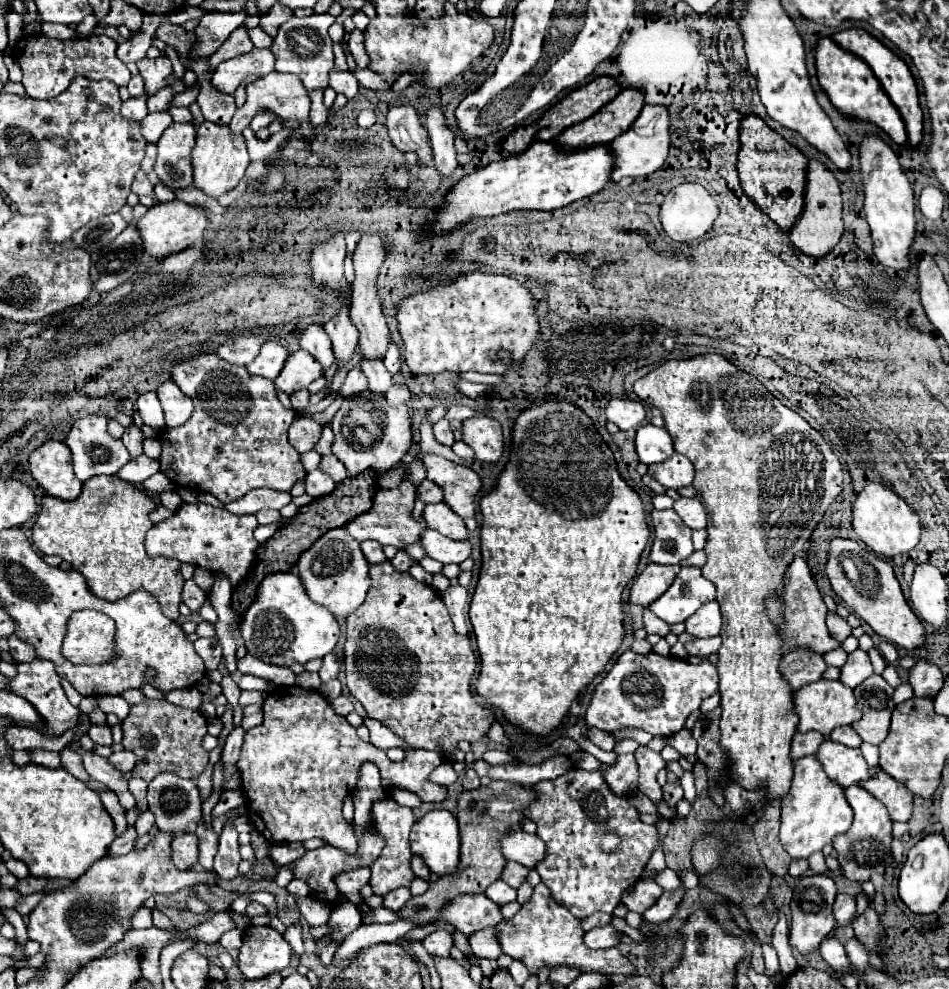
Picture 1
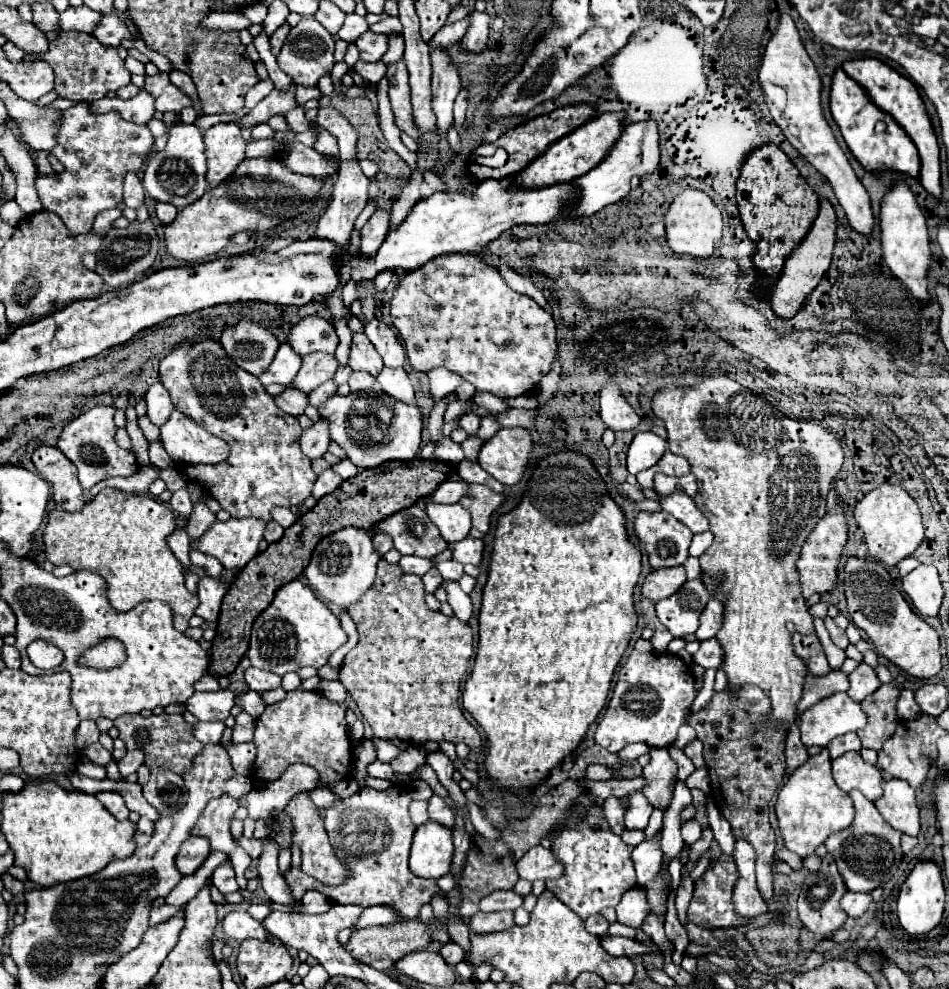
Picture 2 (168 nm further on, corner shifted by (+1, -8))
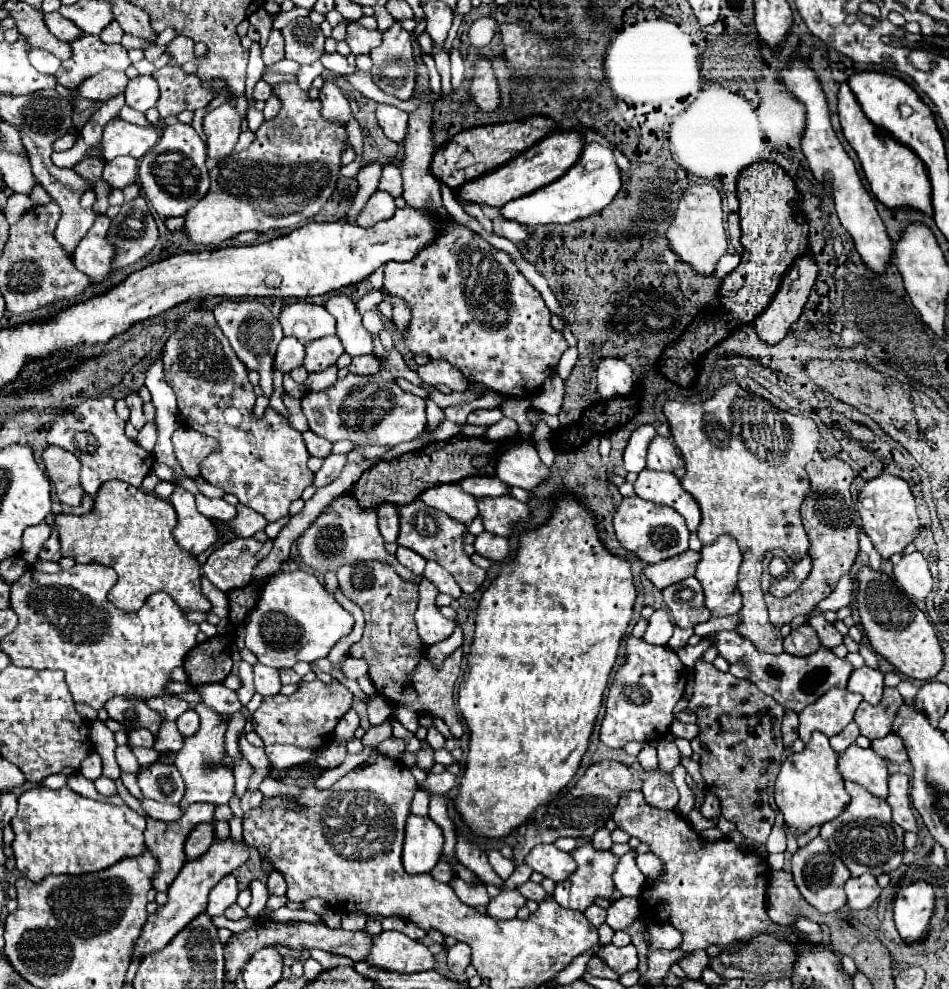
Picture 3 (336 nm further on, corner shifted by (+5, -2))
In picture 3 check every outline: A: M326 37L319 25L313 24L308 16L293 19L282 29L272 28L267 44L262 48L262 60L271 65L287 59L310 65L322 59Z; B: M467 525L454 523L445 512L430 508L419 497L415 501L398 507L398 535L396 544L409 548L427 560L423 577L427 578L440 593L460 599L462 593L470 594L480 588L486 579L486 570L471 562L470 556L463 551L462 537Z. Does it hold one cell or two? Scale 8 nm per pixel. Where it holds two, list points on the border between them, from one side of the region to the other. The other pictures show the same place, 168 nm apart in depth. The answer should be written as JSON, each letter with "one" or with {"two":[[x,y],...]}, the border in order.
{"A":{"two":[[281,29],[280,34],[283,38],[284,58]]},"B":{"two":[[427,561],[436,561],[443,567],[452,576],[462,592]]}}

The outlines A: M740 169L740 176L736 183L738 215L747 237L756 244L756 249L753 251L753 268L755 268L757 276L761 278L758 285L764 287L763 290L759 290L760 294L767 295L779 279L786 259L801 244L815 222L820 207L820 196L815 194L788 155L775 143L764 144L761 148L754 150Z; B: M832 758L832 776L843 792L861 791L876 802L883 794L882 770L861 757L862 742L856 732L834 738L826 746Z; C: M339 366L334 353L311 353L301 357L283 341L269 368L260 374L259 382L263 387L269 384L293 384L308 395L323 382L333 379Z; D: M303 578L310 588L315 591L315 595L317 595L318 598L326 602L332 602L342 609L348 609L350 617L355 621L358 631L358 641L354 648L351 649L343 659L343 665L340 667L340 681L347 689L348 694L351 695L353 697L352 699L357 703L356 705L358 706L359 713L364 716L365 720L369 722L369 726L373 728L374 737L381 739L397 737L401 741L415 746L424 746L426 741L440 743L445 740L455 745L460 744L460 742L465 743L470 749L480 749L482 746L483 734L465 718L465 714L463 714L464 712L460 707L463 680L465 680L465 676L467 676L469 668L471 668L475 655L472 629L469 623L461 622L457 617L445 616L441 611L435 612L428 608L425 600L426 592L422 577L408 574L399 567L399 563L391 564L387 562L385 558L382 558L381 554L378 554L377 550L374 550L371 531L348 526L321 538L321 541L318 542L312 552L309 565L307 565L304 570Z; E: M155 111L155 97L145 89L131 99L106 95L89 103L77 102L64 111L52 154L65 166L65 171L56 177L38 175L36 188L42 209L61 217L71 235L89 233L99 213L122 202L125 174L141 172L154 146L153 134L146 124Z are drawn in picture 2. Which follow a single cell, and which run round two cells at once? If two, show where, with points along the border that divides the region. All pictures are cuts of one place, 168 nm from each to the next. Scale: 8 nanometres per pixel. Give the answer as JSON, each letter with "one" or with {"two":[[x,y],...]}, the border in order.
{"A":"one","B":{"two":[[859,751],[849,750],[832,760]]},"C":{"two":[[302,357],[301,365],[294,375],[292,383]]},"D":{"two":[[382,558],[377,563],[372,584],[348,608]]},"E":{"two":[[88,103],[93,113],[104,113],[111,110],[126,120],[145,125]]}}

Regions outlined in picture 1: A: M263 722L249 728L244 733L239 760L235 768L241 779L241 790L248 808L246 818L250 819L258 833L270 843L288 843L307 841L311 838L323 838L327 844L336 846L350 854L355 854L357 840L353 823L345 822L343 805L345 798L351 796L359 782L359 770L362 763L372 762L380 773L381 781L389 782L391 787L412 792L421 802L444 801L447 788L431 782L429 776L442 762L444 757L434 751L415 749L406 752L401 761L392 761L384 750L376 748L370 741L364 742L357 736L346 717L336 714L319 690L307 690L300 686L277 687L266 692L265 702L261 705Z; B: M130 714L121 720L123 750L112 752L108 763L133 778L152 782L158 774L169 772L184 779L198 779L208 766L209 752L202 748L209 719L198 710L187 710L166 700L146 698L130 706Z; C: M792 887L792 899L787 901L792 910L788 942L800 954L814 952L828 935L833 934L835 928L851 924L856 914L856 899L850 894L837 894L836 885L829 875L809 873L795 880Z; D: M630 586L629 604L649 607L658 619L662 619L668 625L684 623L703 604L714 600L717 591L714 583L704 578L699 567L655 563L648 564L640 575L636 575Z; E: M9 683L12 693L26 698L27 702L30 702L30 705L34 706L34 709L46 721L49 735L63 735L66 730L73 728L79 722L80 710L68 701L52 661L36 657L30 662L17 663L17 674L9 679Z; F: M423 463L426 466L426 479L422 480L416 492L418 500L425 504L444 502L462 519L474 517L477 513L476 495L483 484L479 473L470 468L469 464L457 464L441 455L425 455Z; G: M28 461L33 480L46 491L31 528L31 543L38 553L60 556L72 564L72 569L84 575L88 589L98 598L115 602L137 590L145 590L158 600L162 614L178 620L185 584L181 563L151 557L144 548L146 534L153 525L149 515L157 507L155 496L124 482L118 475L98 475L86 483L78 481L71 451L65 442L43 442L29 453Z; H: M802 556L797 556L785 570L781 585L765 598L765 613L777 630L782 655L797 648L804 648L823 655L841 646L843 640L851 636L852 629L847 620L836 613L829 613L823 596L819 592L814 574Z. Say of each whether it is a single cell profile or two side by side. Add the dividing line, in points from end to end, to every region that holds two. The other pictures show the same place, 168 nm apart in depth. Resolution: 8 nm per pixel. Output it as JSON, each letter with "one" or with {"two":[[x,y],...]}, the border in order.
{"A":"one","B":{"two":[[123,750],[129,750],[136,757],[130,773]]},"C":{"two":[[837,894],[832,903],[833,920],[837,926]]},"D":{"two":[[681,566],[673,577],[671,584],[648,606]]},"E":"one","F":{"two":[[426,479],[431,480],[441,490],[443,501]]},"G":{"two":[[83,483],[80,493],[73,499],[62,499],[46,494]]},"H":{"two":[[828,612],[824,621],[825,626],[828,632],[840,643]]}}

